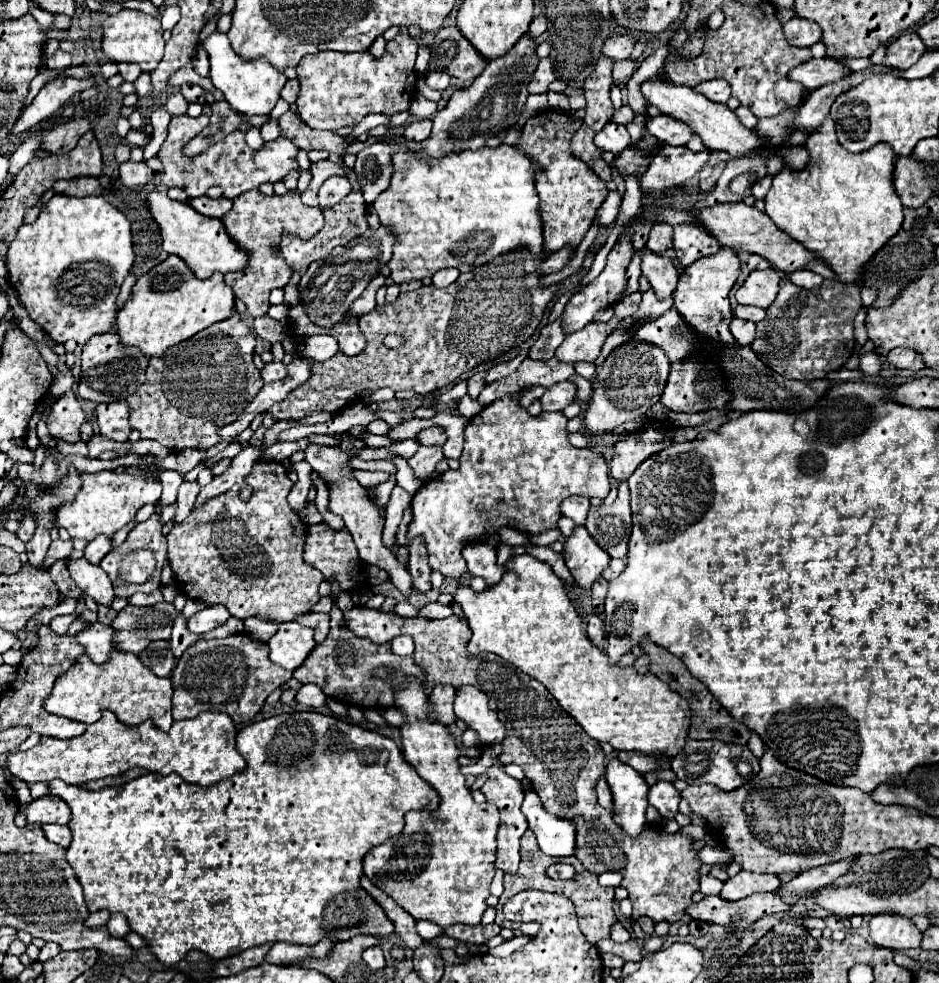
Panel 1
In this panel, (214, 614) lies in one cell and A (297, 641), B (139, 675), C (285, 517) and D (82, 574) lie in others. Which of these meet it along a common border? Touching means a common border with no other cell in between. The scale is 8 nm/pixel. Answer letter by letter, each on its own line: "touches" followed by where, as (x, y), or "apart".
A: apart
B: apart
C: touches (220, 604)
D: apart

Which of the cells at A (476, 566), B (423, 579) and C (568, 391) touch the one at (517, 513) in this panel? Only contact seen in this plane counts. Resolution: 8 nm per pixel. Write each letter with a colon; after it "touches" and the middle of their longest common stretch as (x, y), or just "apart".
A: touches (463, 556)
B: touches (427, 555)
C: touches (552, 411)

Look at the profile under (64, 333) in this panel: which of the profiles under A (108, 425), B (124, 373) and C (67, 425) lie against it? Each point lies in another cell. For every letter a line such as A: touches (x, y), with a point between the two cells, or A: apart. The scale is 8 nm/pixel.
A: apart
B: touches (97, 334)
C: apart

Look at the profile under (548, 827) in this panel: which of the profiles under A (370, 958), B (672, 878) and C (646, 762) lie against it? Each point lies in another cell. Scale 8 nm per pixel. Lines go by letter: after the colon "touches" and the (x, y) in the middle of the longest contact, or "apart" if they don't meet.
A: apart
B: touches (557, 817)
C: apart

